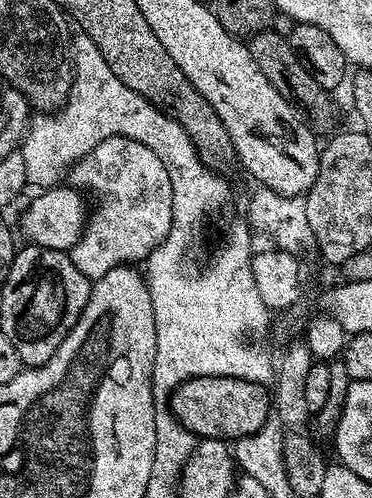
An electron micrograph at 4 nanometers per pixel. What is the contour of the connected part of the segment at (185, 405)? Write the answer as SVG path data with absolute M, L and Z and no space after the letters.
M194 376L175 389L169 407L171 413L197 438L234 442L243 436L252 436L269 422L273 400L267 397L268 389L232 376Z

